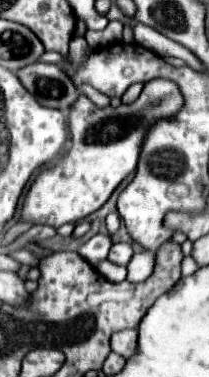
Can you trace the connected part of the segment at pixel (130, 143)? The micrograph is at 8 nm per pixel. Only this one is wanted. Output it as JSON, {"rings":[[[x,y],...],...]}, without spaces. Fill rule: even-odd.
{"rings":[[[165,78],[149,80],[141,96],[133,104],[121,104],[117,108],[99,108],[81,94],[71,106],[71,150],[57,166],[53,166],[51,170],[43,170],[37,176],[25,198],[21,220],[59,228],[67,222],[77,222],[99,210],[109,200],[113,190],[137,170],[141,144],[145,142],[149,128],[157,120],[173,118],[183,108],[183,104],[185,102],[177,84]]]}

